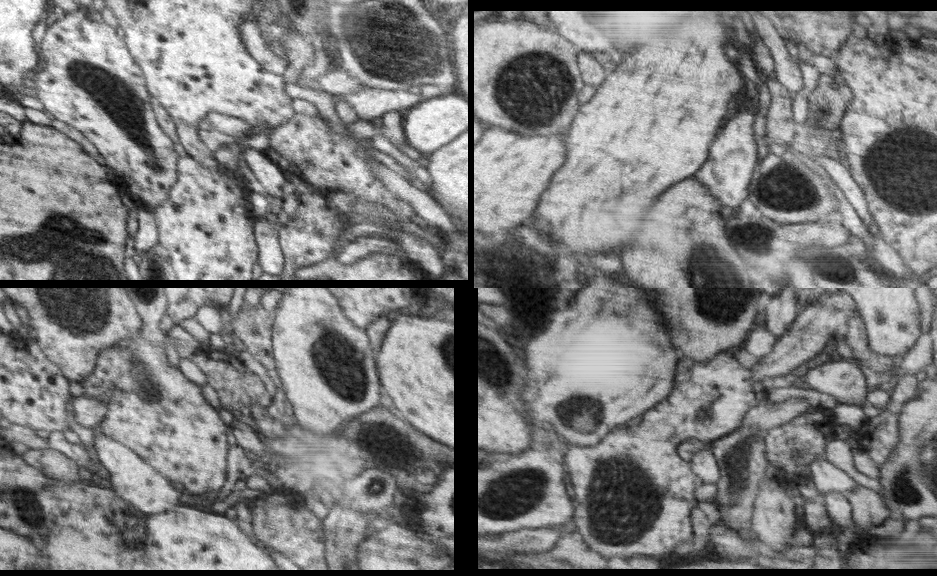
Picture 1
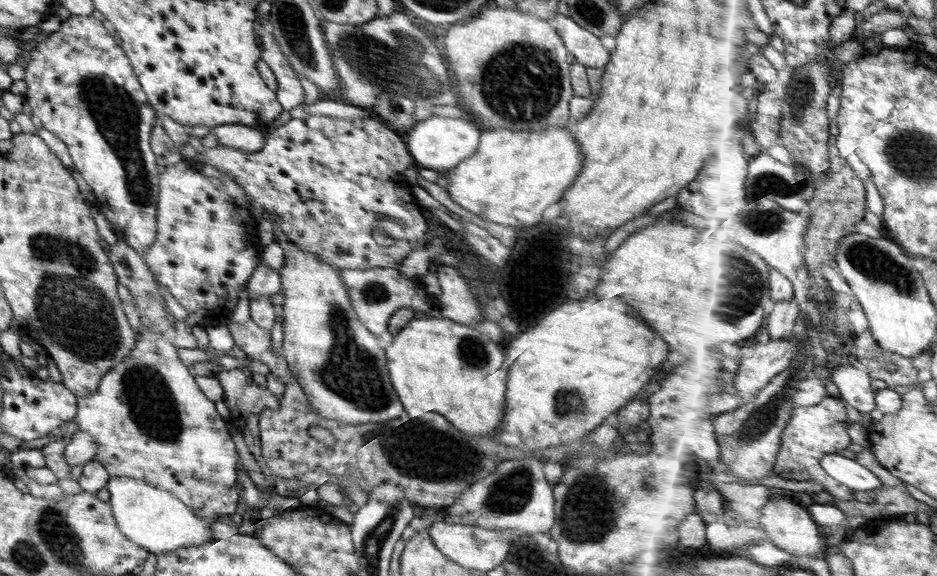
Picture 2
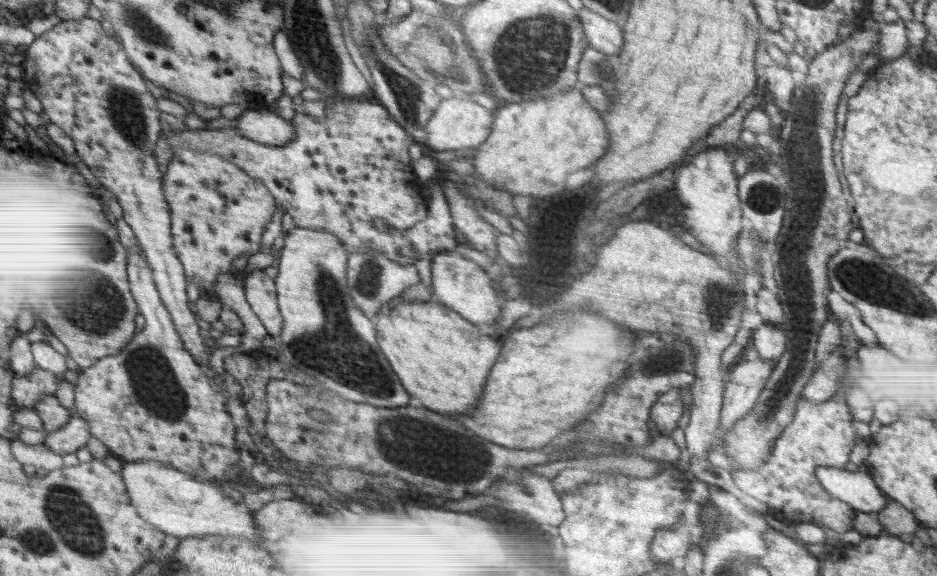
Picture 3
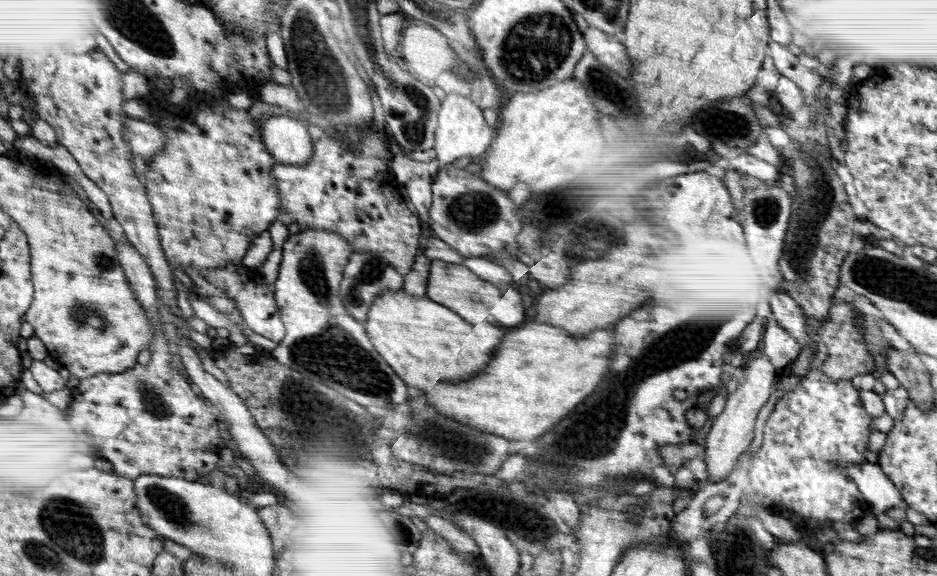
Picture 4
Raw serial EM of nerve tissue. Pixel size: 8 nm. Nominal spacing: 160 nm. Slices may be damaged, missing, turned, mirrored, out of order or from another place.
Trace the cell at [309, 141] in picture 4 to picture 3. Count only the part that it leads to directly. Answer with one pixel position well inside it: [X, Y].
[267, 128]

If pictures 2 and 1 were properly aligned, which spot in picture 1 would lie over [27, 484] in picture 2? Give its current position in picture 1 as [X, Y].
[23, 451]

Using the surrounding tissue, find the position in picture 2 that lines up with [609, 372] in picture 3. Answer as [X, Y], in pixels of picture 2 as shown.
[617, 373]

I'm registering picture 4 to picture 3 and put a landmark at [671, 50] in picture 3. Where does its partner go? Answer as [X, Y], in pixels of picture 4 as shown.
[662, 62]

